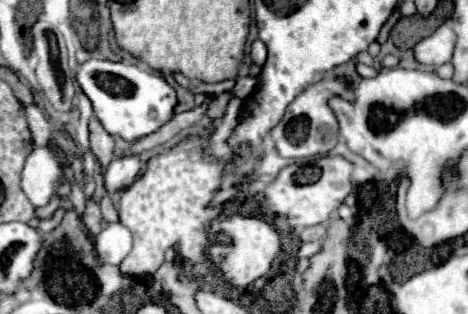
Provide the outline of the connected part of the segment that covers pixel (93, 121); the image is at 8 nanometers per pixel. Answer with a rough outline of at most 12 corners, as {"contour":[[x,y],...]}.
{"contour":[[90,118],[90,148],[102,166],[110,164],[114,138]]}

